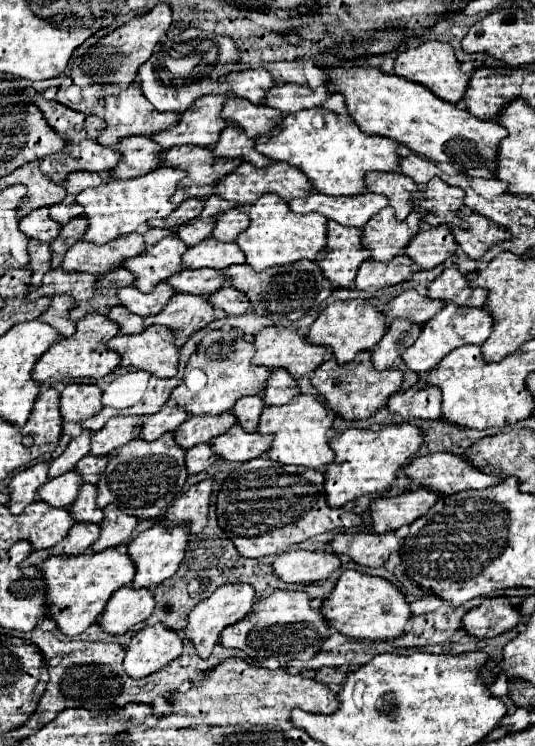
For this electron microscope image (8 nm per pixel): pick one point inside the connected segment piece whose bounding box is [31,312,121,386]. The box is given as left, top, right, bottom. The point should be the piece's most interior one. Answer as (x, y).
(84, 355)

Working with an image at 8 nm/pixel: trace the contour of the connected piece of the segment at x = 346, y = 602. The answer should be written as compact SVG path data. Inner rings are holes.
M345 570L337 580L331 596L323 600L323 616L339 632L357 640L391 640L405 632L411 620L411 606L407 596L395 588L389 580L379 576L361 574L357 570Z

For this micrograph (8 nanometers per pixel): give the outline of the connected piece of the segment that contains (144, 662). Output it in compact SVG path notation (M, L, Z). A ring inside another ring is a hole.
M165 624L145 626L133 634L123 666L131 678L143 678L179 658L181 652L183 638L179 632L167 628Z

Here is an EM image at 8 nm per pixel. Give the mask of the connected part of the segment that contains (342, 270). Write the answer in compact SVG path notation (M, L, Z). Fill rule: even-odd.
M327 222L327 250L319 254L317 264L333 286L349 288L355 280L359 264L369 258L369 252L359 244L361 230L345 228L337 222Z

